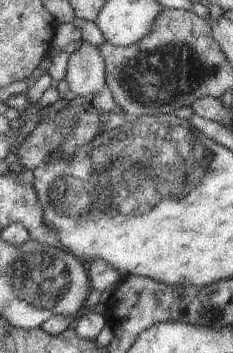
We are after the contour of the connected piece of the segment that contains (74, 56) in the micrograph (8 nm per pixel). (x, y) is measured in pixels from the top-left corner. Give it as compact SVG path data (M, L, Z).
M85 41L69 54L64 80L73 96L95 95L103 87L103 60L97 47Z

